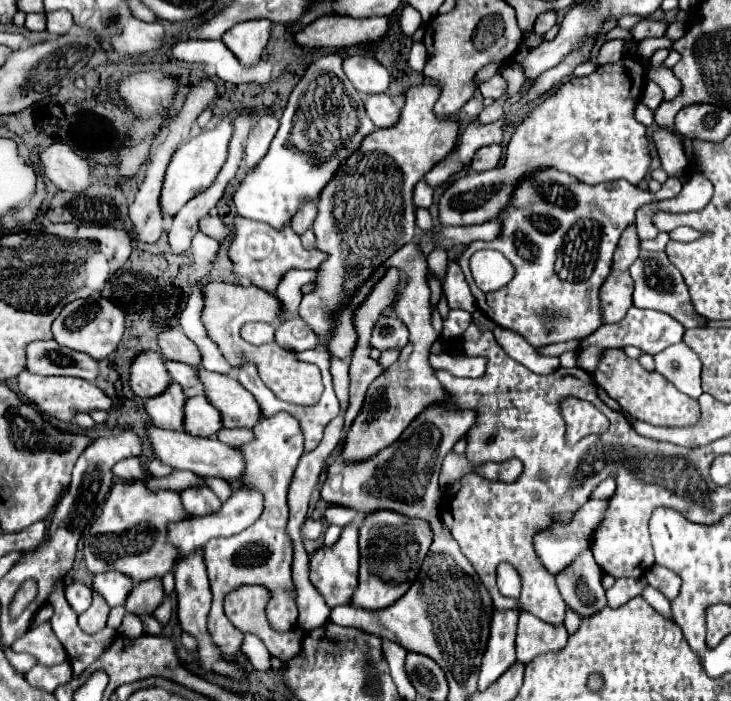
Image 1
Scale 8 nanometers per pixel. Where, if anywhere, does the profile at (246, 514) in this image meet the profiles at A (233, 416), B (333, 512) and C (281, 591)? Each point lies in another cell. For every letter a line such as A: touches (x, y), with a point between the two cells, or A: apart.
A: apart
B: apart
C: touches (245, 527)

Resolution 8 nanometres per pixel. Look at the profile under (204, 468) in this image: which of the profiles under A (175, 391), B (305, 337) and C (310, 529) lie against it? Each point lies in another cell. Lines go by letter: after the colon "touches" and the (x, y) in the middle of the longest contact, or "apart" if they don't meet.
A: touches (164, 427)
B: apart
C: apart

